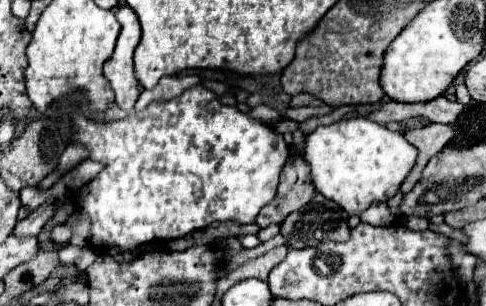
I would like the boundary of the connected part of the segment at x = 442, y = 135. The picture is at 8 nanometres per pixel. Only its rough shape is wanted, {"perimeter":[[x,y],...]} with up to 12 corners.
{"perimeter":[[427,124],[405,132],[419,150],[413,170],[400,187],[403,195],[421,178],[429,158],[445,148],[455,126]]}

